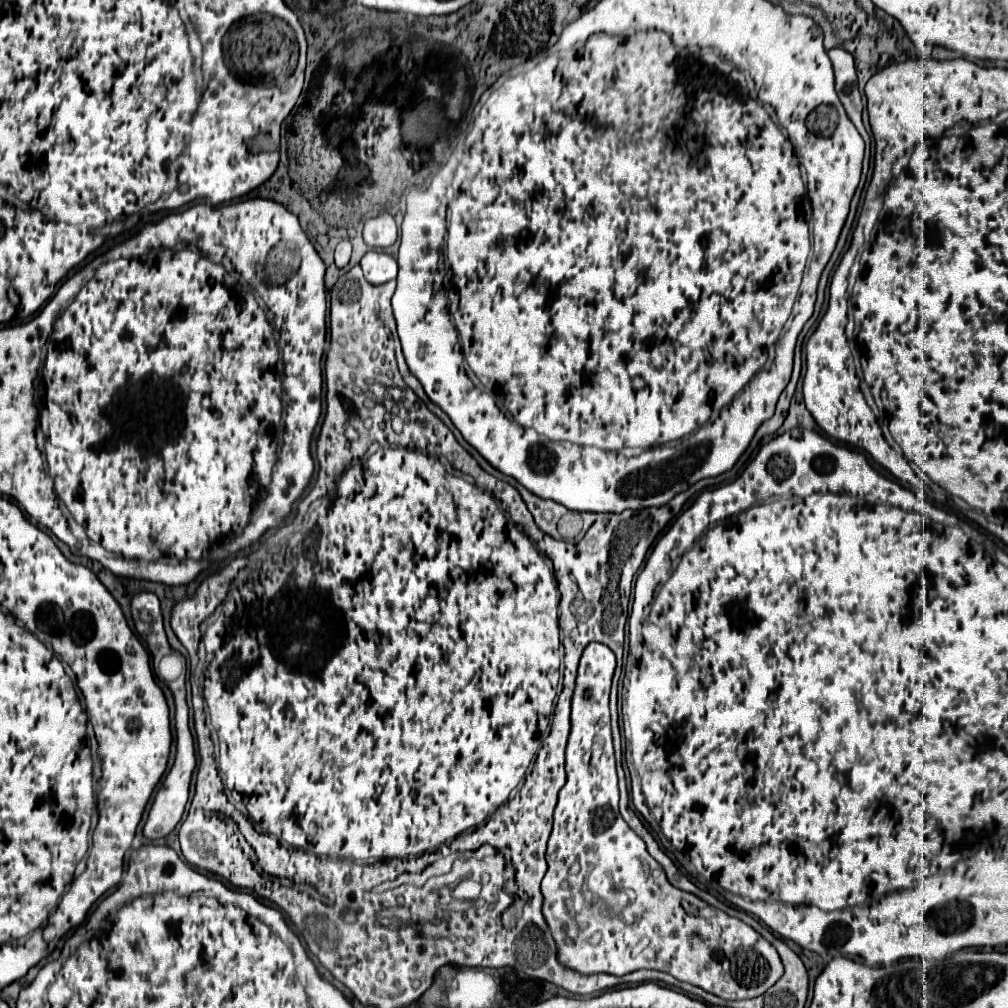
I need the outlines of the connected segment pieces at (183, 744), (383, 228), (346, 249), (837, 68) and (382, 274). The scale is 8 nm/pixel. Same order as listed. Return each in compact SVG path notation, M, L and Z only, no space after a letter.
M184 675L178 677L176 681L168 683L168 687L174 693L174 701L176 701L176 737L178 737L178 751L176 751L176 761L174 767L170 769L168 777L164 779L160 791L156 793L156 799L152 803L152 809L148 813L148 821L144 825L144 835L148 839L160 839L166 837L182 819L186 803L188 803L188 791L190 791L190 781L192 781L192 773L196 769L196 749L194 749L194 737L190 733L190 707L186 703L186 681Z
M388 213L368 219L364 225L364 241L370 249L386 249L396 241L396 237L398 237L398 229L394 217Z
M342 239L342 241L338 243L338 247L336 247L336 267L338 267L338 269L342 269L342 267L348 265L350 253L352 253L350 241L348 241L348 239Z
M836 47L828 51L828 57L832 61L834 67L834 77L836 77L836 91L838 97L846 109L848 119L854 123L854 127L858 129L858 133L862 135L864 143L866 143L866 153L870 153L870 137L864 129L862 123L862 99L860 99L860 91L858 91L858 81L856 81L856 67L854 67L854 57Z
M368 251L362 261L360 261L360 267L364 271L364 277L368 283L372 285L380 285L384 281L390 281L396 277L398 273L398 265L396 261L386 255L386 253L380 253L380 251Z

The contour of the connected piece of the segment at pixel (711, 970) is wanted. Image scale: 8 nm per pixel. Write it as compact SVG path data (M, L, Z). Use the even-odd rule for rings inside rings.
M590 643L580 658L572 729L566 747L566 785L560 789L548 841L548 873L542 881L544 917L558 945L562 965L584 975L612 973L626 975L638 969L656 969L674 975L680 981L702 987L722 999L752 999L768 991L784 973L776 949L752 927L724 911L704 903L692 893L672 887L664 869L646 851L644 841L626 825L618 813L618 775L610 731L610 685L616 669L614 653L602 643ZM608 879L608 885L602 881Z

